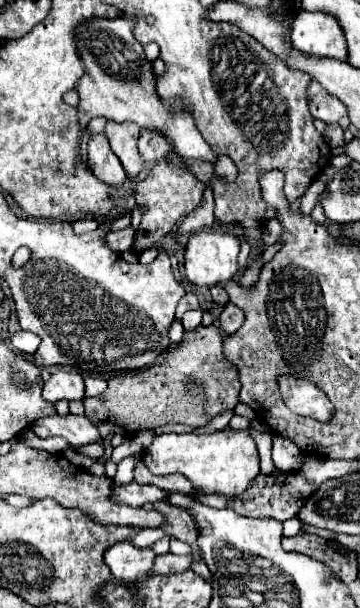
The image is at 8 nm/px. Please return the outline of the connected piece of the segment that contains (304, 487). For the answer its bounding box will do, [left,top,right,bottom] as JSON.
[194,470,313,520]

